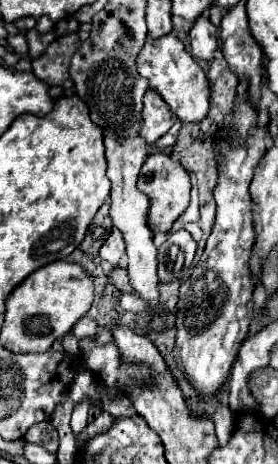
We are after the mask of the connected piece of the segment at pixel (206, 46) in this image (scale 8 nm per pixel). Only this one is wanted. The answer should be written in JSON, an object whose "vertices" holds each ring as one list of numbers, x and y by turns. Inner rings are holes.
{"vertices":[[199,16,193,22,189,38,191,38,191,54,195,58,201,58,201,60,213,58,213,52,217,48,217,28,211,24,209,18]]}

